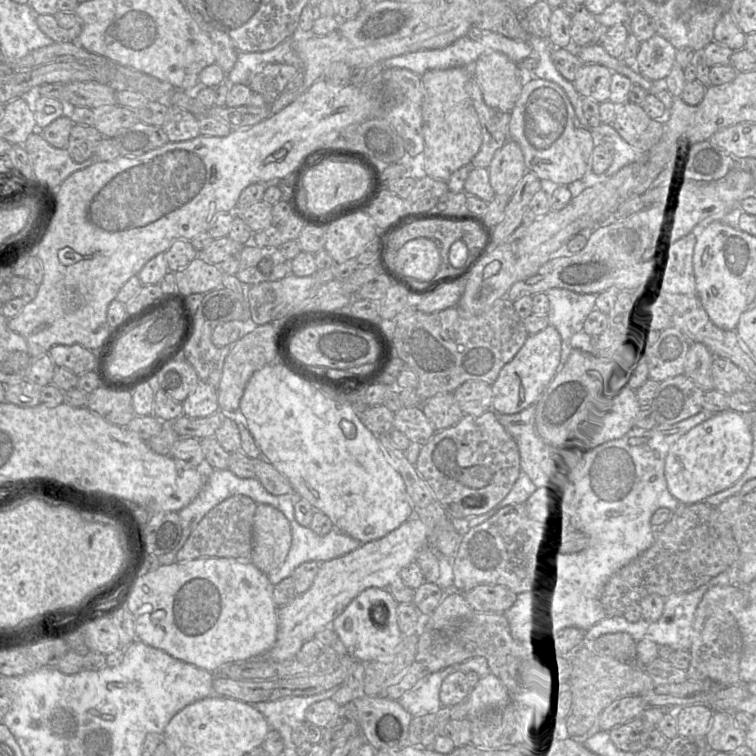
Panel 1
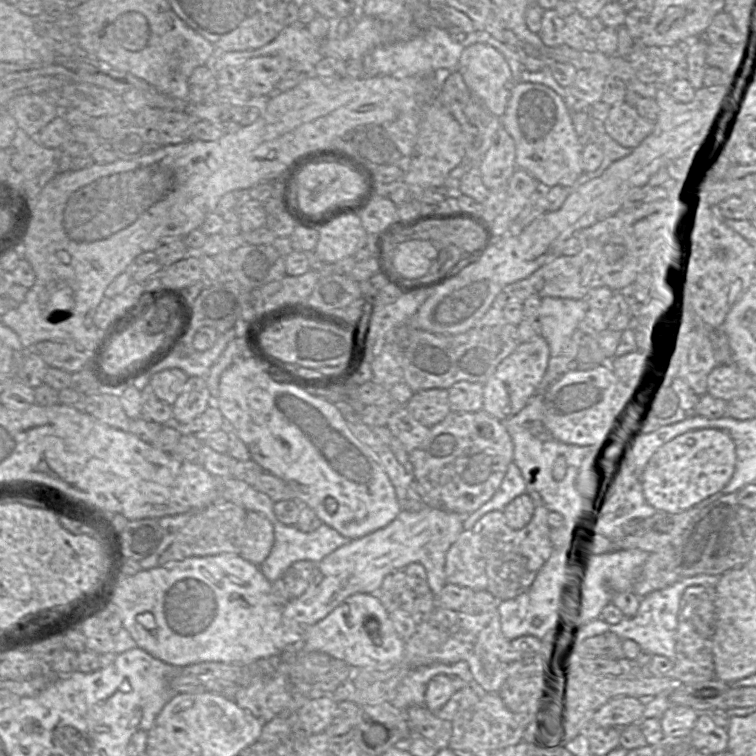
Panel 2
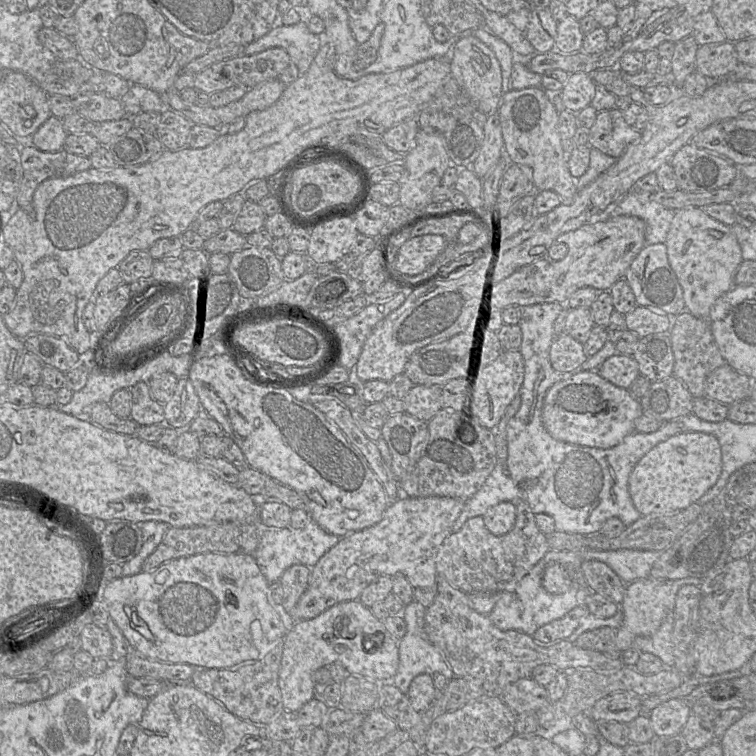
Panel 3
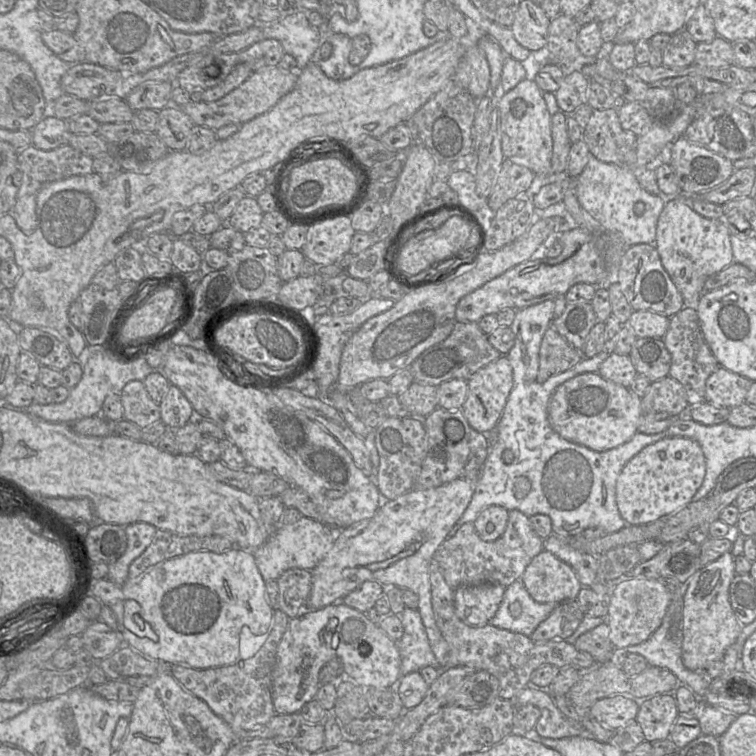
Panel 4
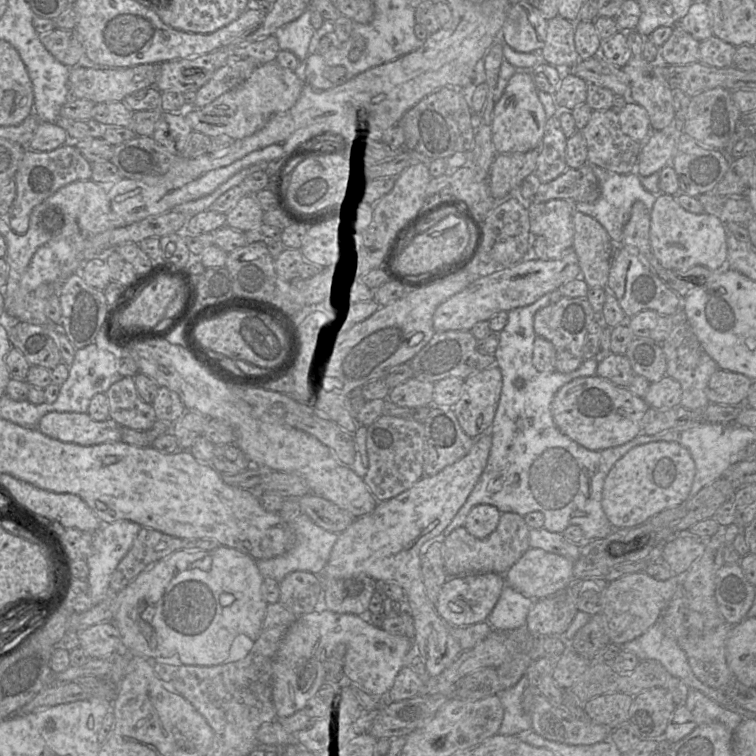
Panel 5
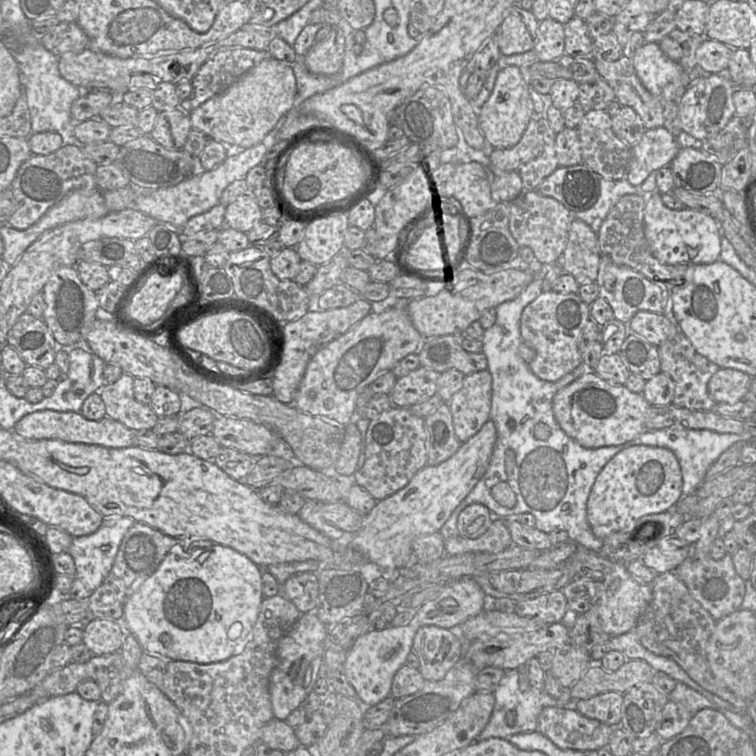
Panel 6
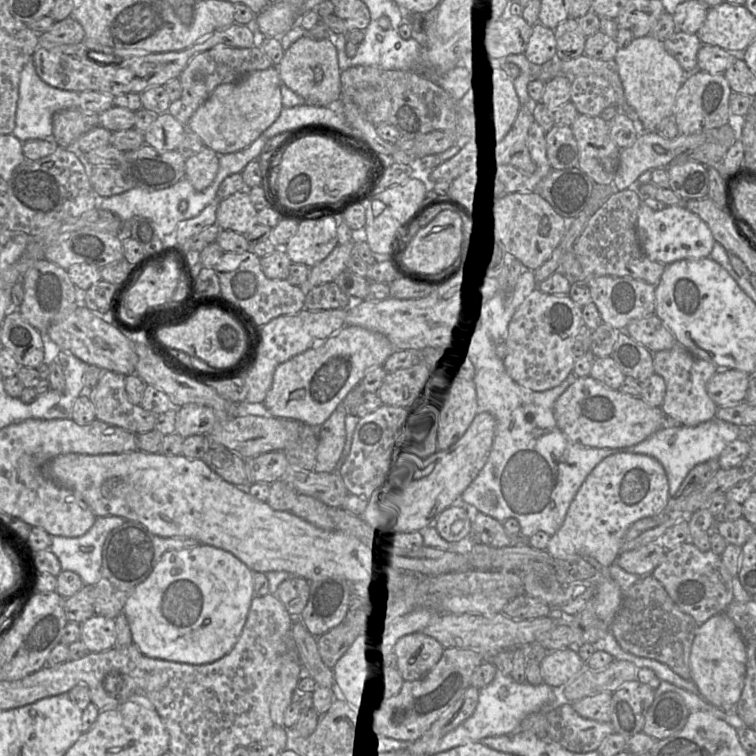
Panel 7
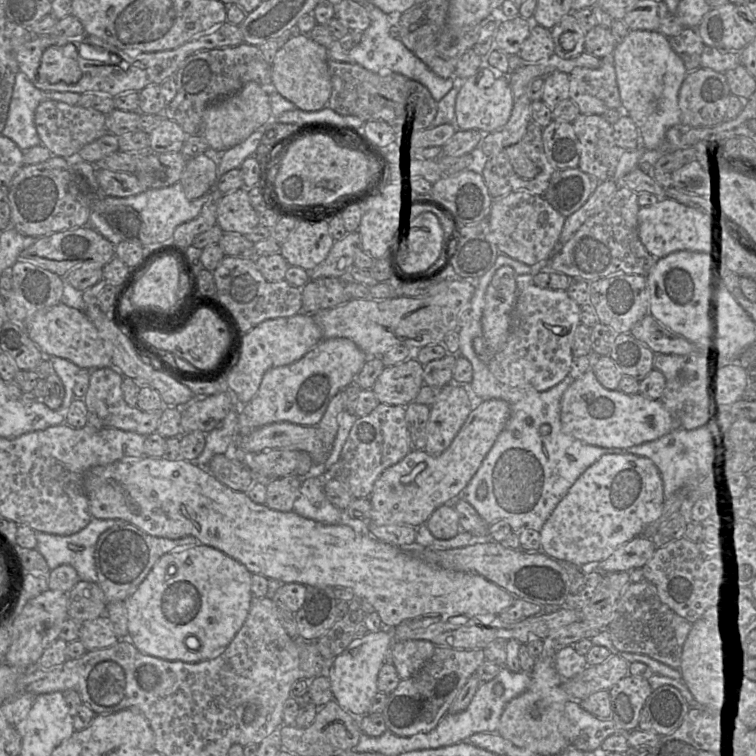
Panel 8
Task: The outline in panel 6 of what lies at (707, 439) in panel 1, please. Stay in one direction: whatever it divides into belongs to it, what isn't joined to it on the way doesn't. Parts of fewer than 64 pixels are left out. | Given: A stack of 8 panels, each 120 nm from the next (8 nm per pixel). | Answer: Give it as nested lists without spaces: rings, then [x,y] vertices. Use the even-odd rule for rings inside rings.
[[[635,445],[618,452],[598,474],[588,498],[587,520],[593,534],[605,539],[645,515],[674,508],[683,496],[682,486],[681,467],[671,450]]]

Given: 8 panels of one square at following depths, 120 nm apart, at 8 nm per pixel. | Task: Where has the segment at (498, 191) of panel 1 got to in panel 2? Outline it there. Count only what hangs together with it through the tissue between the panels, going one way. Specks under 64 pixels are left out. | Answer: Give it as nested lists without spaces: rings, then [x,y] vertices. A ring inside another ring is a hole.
[[[501,125],[497,131],[495,141],[488,149],[480,163],[479,170],[482,181],[489,190],[500,187],[509,182],[516,169],[516,151],[514,140]]]

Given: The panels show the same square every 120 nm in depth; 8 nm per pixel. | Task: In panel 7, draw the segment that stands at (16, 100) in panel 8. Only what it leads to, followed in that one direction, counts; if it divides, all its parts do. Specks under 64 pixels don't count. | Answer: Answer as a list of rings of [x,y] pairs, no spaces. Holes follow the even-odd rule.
[[[31,59],[24,65],[21,72],[15,128],[12,134],[23,143],[31,139],[53,139],[53,115],[57,111],[77,107],[78,101],[78,92],[62,90],[46,84],[38,76]]]

